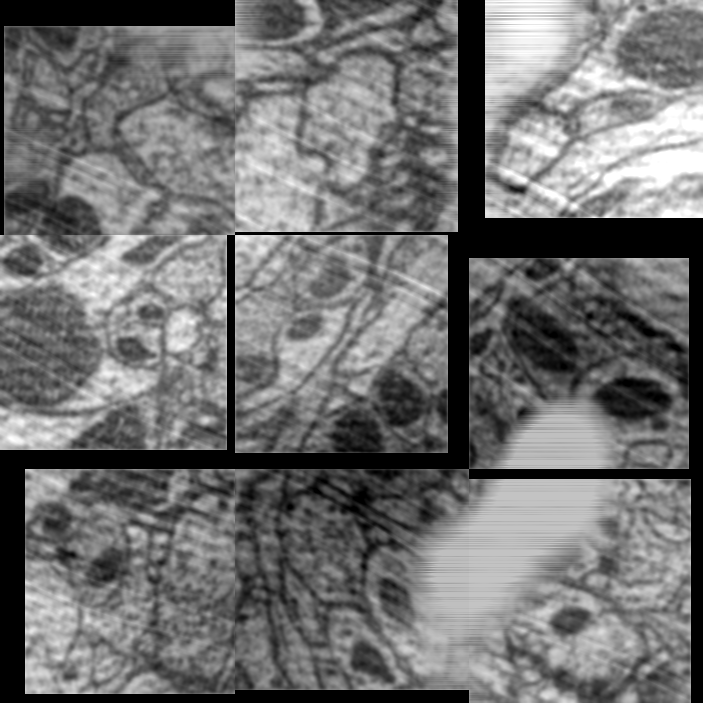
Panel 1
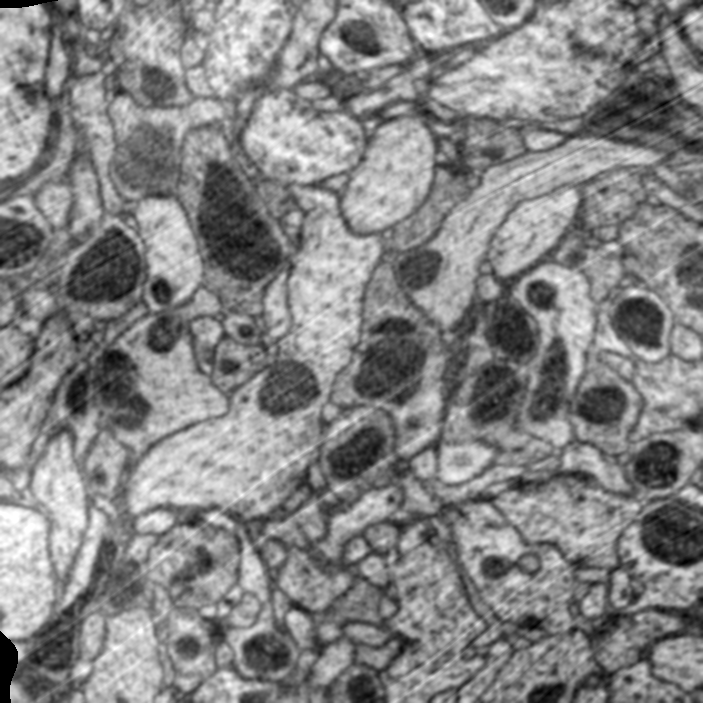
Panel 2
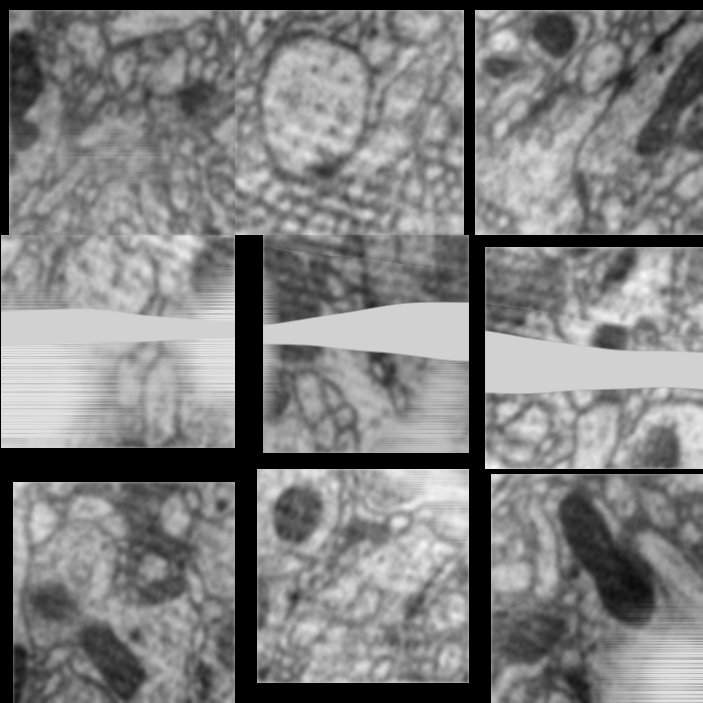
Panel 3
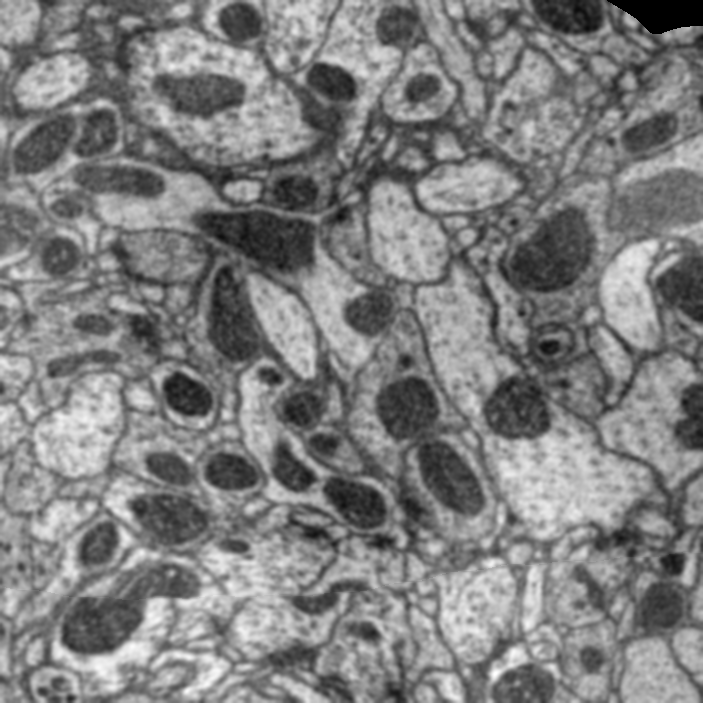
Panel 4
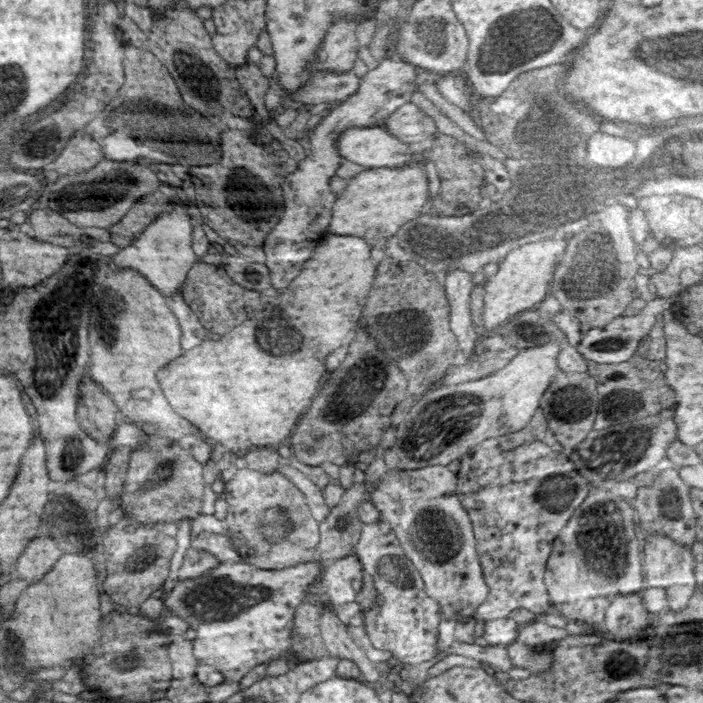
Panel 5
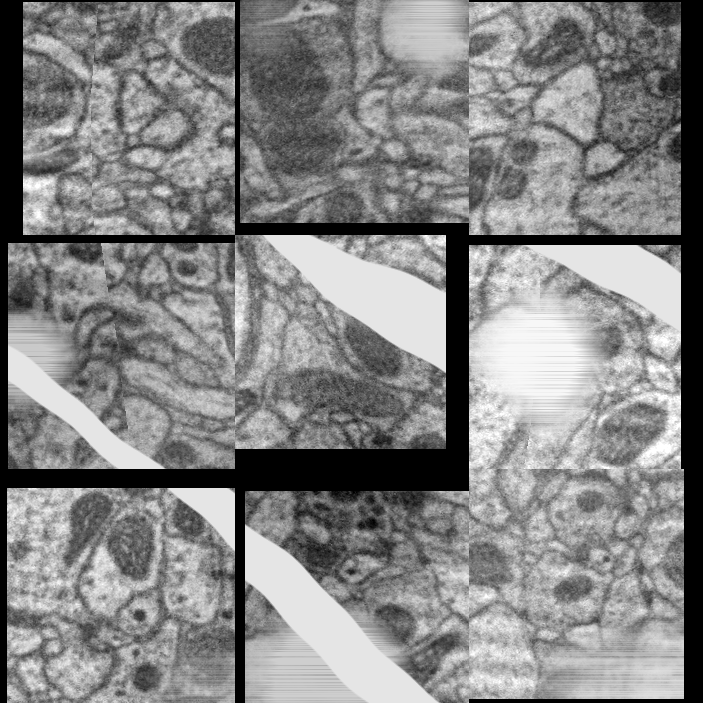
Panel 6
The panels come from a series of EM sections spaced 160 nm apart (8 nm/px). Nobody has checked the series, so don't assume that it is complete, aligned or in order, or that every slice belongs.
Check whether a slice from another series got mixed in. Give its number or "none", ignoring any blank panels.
3

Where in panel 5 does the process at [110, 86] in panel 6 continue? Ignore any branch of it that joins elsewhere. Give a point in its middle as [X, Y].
[245, 615]

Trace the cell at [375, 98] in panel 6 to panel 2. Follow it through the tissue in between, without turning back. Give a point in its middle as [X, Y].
[540, 139]

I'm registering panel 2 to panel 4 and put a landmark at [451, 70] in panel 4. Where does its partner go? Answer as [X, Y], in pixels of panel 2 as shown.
[341, 19]

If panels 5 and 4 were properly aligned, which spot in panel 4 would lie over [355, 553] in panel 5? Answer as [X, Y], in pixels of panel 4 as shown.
[392, 626]

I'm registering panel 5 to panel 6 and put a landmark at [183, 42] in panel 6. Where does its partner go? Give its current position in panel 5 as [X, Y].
[406, 518]

